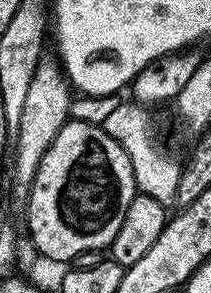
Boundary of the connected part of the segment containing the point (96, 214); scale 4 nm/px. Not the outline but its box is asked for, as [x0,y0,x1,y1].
[28,119,138,262]

